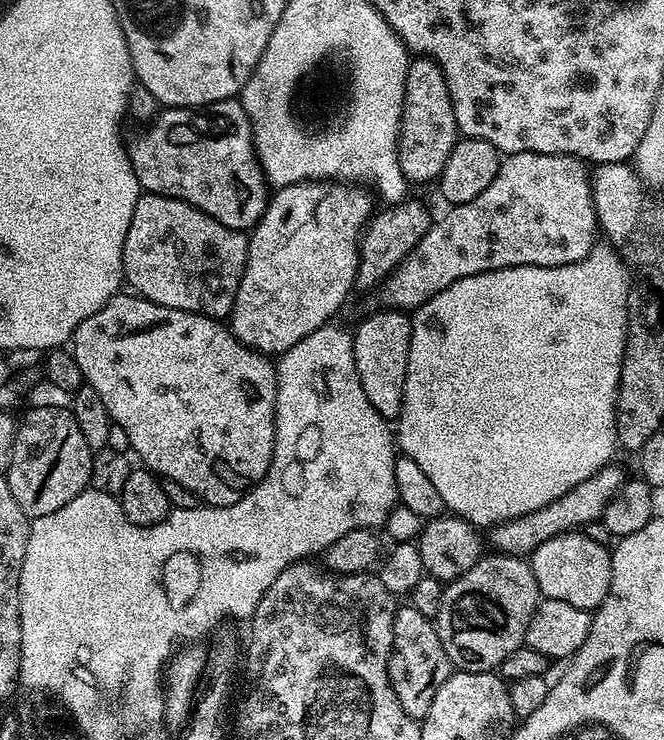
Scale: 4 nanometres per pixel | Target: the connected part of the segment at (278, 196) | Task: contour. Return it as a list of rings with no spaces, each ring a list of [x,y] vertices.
[[[300,180],[296,184],[287,184],[284,188],[276,188],[271,193],[268,209],[262,214],[262,218],[258,221],[255,228],[251,229],[248,236],[248,257],[246,258],[245,272],[241,276],[236,301],[233,304],[230,315],[232,333],[247,348],[252,348],[256,352],[265,354],[273,354],[272,352],[283,354],[289,352],[298,342],[302,342],[302,338],[314,334],[314,330],[325,327],[331,321],[328,319],[343,306],[344,299],[348,296],[348,291],[353,291],[358,262],[360,261],[360,238],[374,212],[372,200],[374,201],[373,193],[367,187],[357,186],[352,182],[333,182],[330,180]]]

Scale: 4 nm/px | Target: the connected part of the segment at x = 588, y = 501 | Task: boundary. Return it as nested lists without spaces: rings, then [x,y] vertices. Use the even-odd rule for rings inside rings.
[[[609,462],[604,467],[599,468],[590,478],[578,482],[562,498],[558,498],[553,504],[548,504],[542,510],[534,510],[525,516],[519,516],[513,520],[502,520],[499,524],[491,525],[489,536],[486,536],[487,543],[492,544],[497,553],[506,556],[518,556],[521,558],[531,557],[542,542],[554,538],[563,532],[570,532],[579,529],[585,524],[595,524],[603,517],[606,506],[610,498],[622,485],[624,485],[626,473],[616,465],[616,462]],[[492,543],[492,544],[491,544]]]

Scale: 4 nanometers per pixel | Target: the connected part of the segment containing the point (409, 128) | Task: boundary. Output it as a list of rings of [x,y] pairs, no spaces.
[[[417,55],[409,59],[398,141],[404,177],[413,185],[424,184],[427,180],[439,181],[446,166],[446,158],[450,158],[457,139],[458,129],[452,95],[446,86],[444,72],[438,66],[438,62],[430,56]]]

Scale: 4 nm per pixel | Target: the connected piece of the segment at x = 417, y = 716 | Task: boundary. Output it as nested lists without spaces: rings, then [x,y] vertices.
[[[411,606],[397,607],[392,634],[392,653],[388,658],[388,677],[402,710],[406,710],[406,714],[413,720],[423,721],[430,710],[430,702],[434,702],[434,694],[438,694],[438,690],[447,682],[453,671],[446,650],[442,650],[442,642],[436,633],[435,623],[429,617],[418,614],[418,610],[414,610]]]

